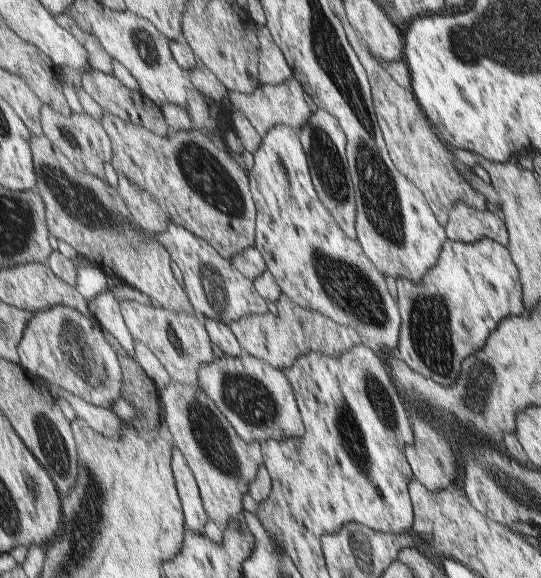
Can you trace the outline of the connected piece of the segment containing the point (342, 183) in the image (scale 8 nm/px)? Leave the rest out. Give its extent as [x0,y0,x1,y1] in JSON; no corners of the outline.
[299,109,357,239]

